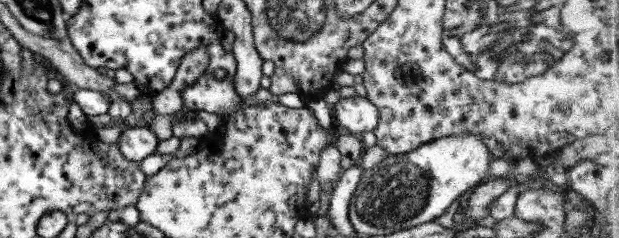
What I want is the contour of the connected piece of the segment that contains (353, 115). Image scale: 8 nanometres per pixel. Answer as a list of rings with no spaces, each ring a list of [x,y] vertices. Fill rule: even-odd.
[[[366,97],[340,98],[335,104],[334,123],[340,131],[370,132],[376,128],[378,119],[378,108]]]

